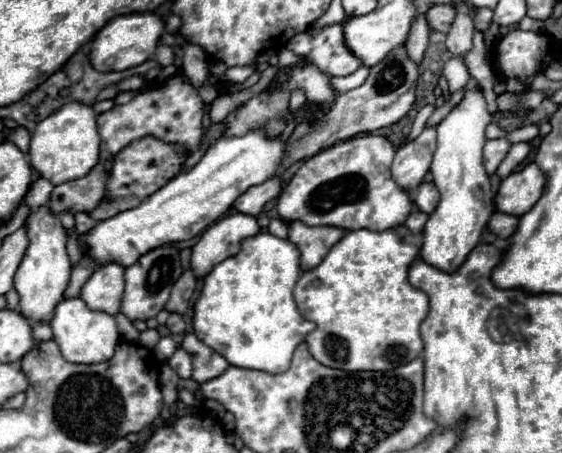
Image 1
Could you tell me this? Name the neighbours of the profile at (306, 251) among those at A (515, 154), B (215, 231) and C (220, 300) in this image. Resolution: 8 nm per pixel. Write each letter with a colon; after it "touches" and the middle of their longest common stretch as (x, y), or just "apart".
A: apart
B: apart
C: touches (298, 252)

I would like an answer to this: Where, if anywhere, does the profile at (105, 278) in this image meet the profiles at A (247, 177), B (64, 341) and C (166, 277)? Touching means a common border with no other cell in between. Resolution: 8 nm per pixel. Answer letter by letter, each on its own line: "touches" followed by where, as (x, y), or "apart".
A: touches (113, 262)
B: touches (95, 310)
C: touches (123, 289)

